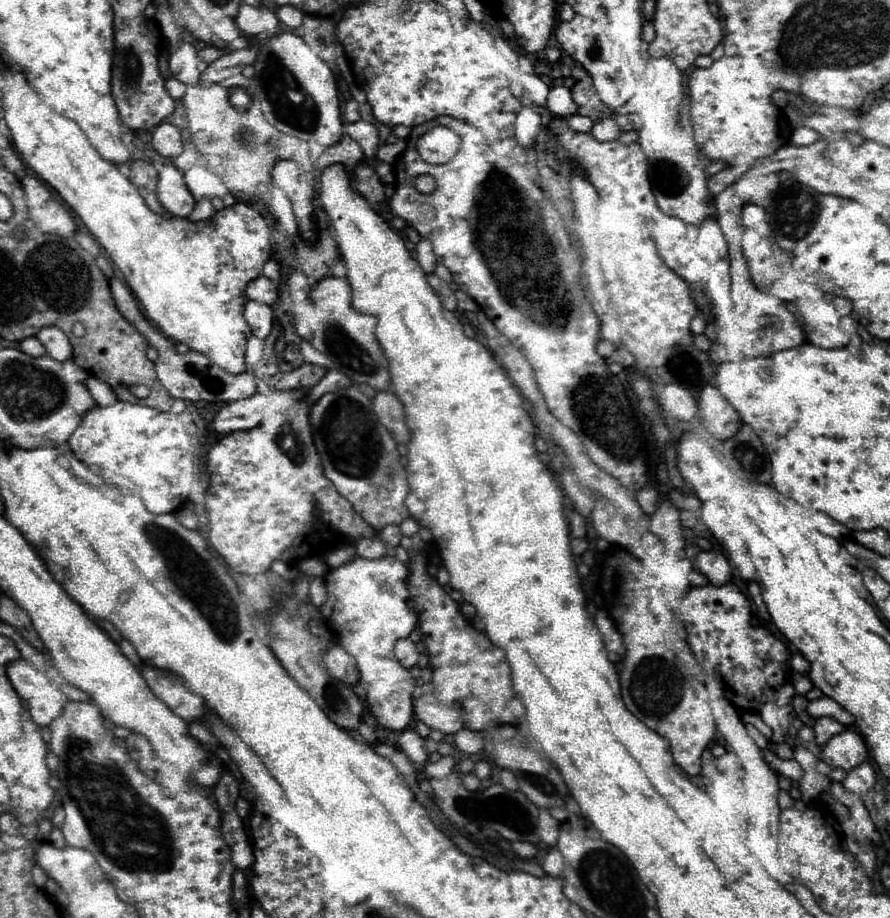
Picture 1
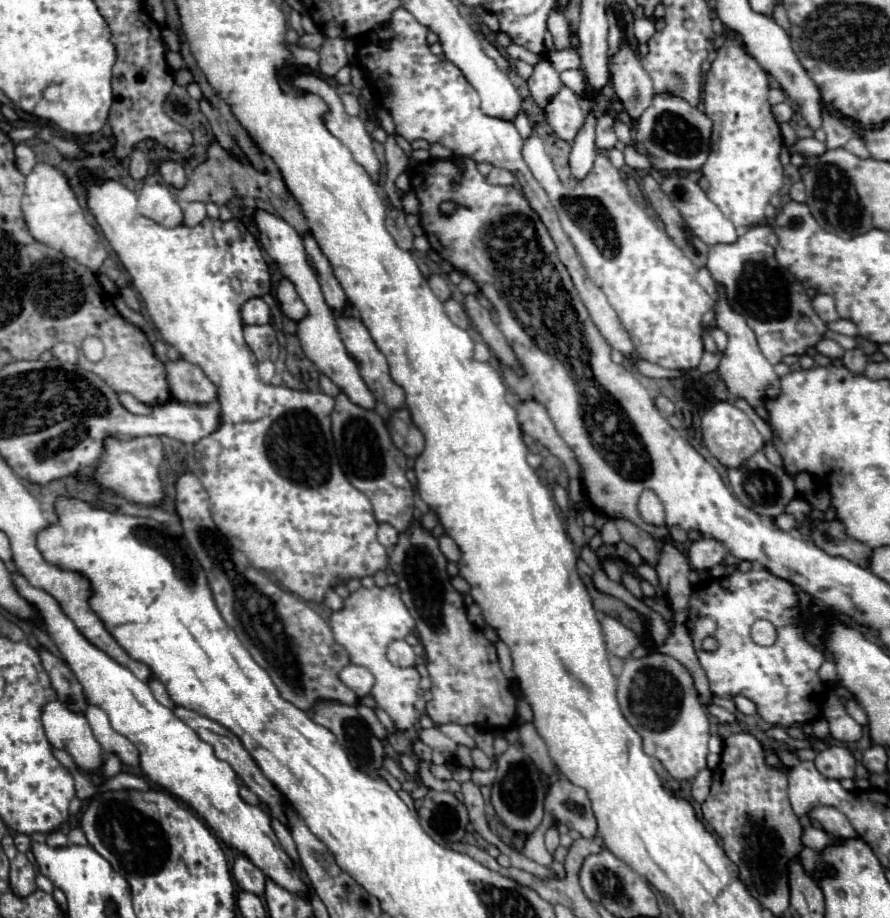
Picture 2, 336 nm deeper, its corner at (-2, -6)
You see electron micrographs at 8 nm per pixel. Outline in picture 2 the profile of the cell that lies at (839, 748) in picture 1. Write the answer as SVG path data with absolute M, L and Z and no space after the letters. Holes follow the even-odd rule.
M834 745L816 754L816 768L820 768L822 776L842 780L856 778L856 758L846 745Z

